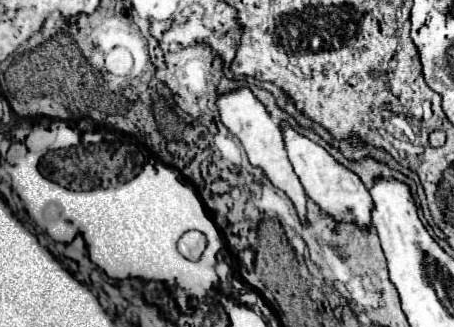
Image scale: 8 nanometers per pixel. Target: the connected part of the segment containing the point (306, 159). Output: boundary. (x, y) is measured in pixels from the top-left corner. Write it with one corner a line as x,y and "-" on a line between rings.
283,126
281,132
283,132
285,150
289,154
293,170
299,176
307,196
315,204
319,204
321,210
325,210
331,218
339,222
355,222
359,226
369,226
371,224
371,196
365,184
359,180
359,176
351,172
347,166
339,164
323,146
299,134
291,126

